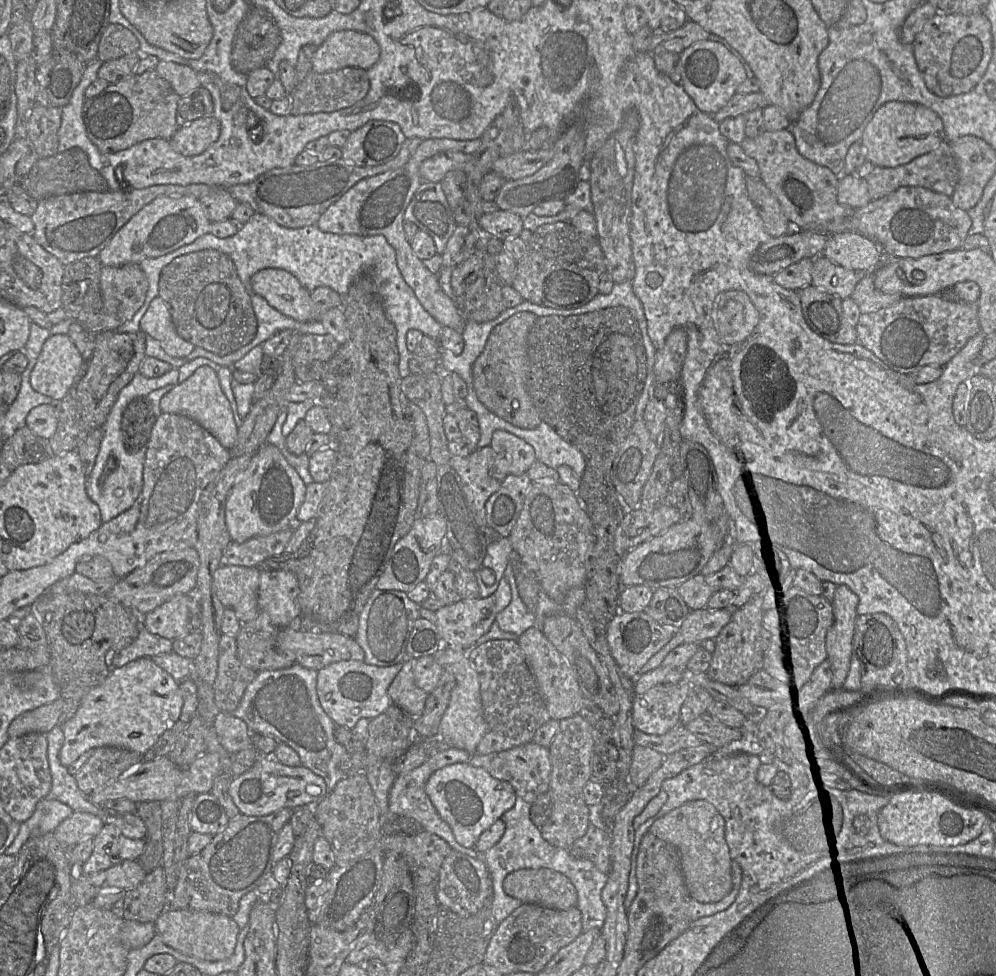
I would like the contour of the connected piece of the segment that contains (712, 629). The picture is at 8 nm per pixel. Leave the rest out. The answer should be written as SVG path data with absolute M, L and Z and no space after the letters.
M706 608L691 611L679 632L683 643L696 643L700 646L705 640L717 637L721 629L729 623L732 614L727 609L709 610Z

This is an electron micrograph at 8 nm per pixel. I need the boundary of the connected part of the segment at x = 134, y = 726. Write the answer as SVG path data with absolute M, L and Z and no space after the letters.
M141 657L122 667L113 668L100 685L87 693L75 715L62 724L64 743L59 752L60 762L69 767L89 749L102 746L124 748L148 759L150 750L159 737L180 720L182 707L183 697L179 682L150 657Z

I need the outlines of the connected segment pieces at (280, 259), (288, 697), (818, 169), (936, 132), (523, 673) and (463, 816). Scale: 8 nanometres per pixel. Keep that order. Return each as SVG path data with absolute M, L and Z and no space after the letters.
M255 213L233 236L218 238L211 233L198 237L194 242L184 245L173 252L157 258L148 258L140 262L147 281L148 291L143 305L130 321L117 328L117 332L136 333L140 331L140 320L147 311L151 301L159 296L159 278L162 269L175 258L194 251L212 249L231 257L237 274L250 295L249 275L261 269L279 268L294 275L301 285L309 291L319 286L330 287L345 297L353 280L367 272L376 286L376 295L381 301L387 318L396 328L396 343L399 352L399 372L401 377L410 374L408 362L412 353L407 349L406 335L410 329L419 330L423 335L439 340L442 325L429 314L414 291L405 282L396 263L393 247L383 235L360 236L354 234L334 234L321 231L317 225L298 229L285 228L274 219Z
M298 663L288 668L258 672L256 678L246 688L238 707L231 714L244 720L252 733L270 735L294 749L302 765L324 779L329 793L340 780L352 774L353 771L351 754L335 740L336 724L320 704L316 689L317 672Z
M790 129L766 130L754 138L746 137L740 145L749 157L756 160L760 179L776 196L785 216L795 228L805 229L813 224L845 217L852 212L852 208L837 201L837 176L829 168L801 155Z
M889 101L884 103L875 112L872 119L865 127L860 142L865 148L867 161L879 167L896 167L936 149L945 139L943 121L936 112L917 103Z
M497 639L475 645L468 650L468 658L478 673L483 715L486 722L486 732L477 746L476 753L487 755L533 741L537 729L551 717L518 641Z
M467 762L451 764L434 772L426 783L425 791L439 816L450 826L457 842L466 848L475 847L482 832L511 809L517 797L509 782Z

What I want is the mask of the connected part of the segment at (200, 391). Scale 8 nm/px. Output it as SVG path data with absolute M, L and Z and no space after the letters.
M201 366L186 381L173 387L160 400L162 413L187 416L210 432L219 443L230 450L237 439L238 426L235 423L230 403L221 389L217 373L209 366Z

